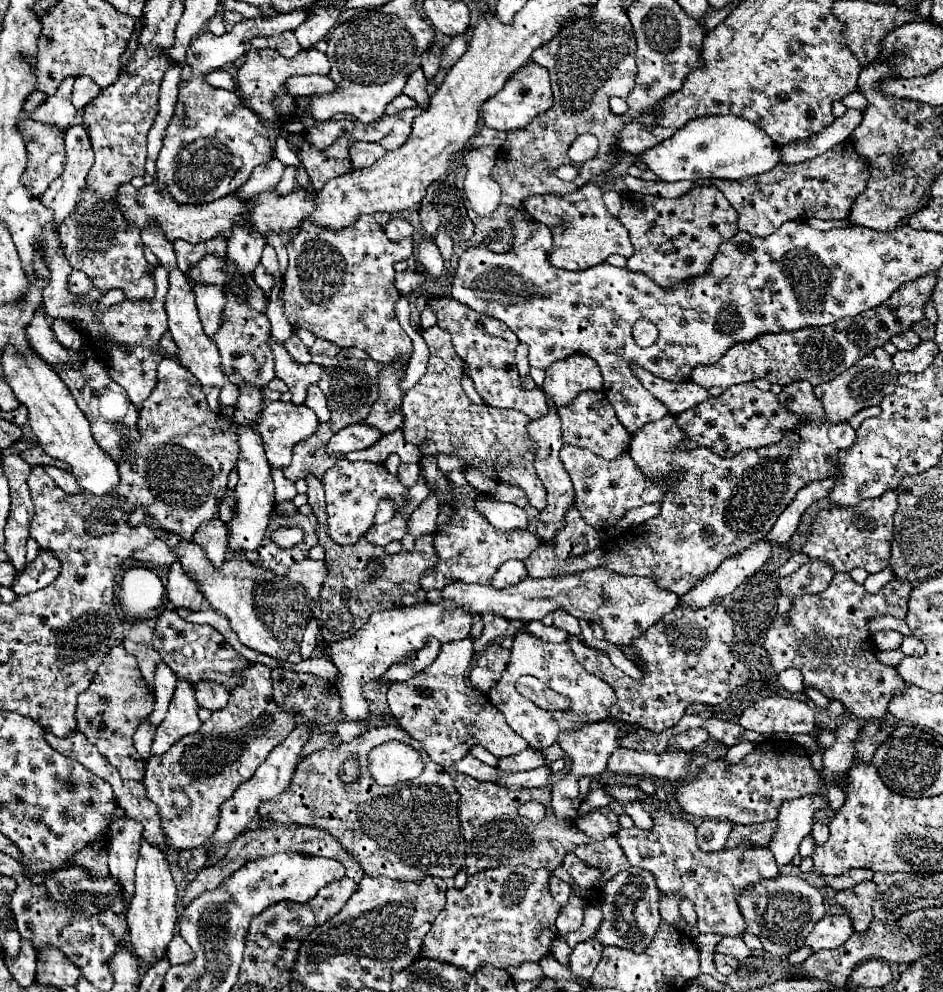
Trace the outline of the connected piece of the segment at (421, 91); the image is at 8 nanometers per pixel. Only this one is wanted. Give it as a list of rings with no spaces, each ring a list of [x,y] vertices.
[[[416,69],[416,71],[412,73],[412,77],[408,77],[408,81],[406,81],[406,85],[404,85],[402,91],[404,91],[408,97],[416,99],[420,109],[428,109],[430,99],[428,99],[428,95],[426,95],[426,77],[424,77],[422,69]]]

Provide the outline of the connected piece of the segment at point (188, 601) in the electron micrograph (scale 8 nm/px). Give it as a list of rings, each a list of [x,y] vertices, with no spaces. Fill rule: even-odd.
[[[174,561],[170,565],[166,595],[174,607],[186,607],[186,609],[200,609],[204,601],[200,587],[184,573],[180,561]]]

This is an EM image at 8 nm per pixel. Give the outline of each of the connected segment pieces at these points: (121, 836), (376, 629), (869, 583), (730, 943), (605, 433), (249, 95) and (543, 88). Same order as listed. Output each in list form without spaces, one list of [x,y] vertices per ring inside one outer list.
[[[116,817],[110,825],[108,867],[110,875],[122,885],[128,901],[134,893],[134,869],[142,843],[142,829],[140,821],[132,821],[130,817]]]
[[[442,597],[438,603],[424,601],[424,603],[418,603],[412,607],[400,607],[400,609],[392,609],[392,611],[374,613],[348,639],[334,641],[334,643],[318,641],[318,647],[324,649],[324,653],[328,655],[328,659],[334,663],[334,667],[338,671],[334,685],[342,697],[342,711],[344,711],[346,719],[350,719],[350,721],[368,721],[370,719],[368,701],[362,695],[364,683],[382,675],[390,665],[410,657],[414,651],[424,647],[424,643],[430,637],[438,639],[440,643],[458,641],[458,639],[466,639],[470,635],[470,629],[472,629],[472,613],[468,613],[468,609],[456,605],[454,601],[448,601]]]
[[[882,569],[880,573],[874,573],[874,575],[868,575],[868,579],[864,581],[864,587],[868,589],[868,591],[872,591],[872,593],[876,593],[878,589],[882,589],[888,581],[892,579],[892,569]]]
[[[724,937],[718,947],[716,947],[718,953],[722,955],[730,955],[730,957],[736,957],[736,959],[744,959],[744,957],[750,957],[752,951],[744,945],[742,937]]]
[[[594,391],[580,393],[572,401],[572,405],[558,407],[558,417],[562,421],[564,445],[590,449],[592,453],[596,453],[602,459],[616,459],[616,457],[620,457],[620,453],[628,451],[628,447],[630,447],[632,435],[624,429],[624,425],[620,425],[610,401],[606,399],[606,395],[602,391],[600,393],[594,393]]]
[[[250,49],[246,53],[244,63],[238,69],[238,77],[236,77],[236,85],[238,85],[238,93],[242,95],[242,99],[248,103],[250,109],[258,111],[258,115],[270,123],[278,123],[282,117],[276,113],[276,109],[272,107],[272,99],[276,95],[286,95],[286,87],[284,81],[292,75],[310,75],[310,73],[318,73],[318,75],[326,75],[328,73],[328,57],[324,53],[320,53],[318,49],[310,49],[310,51],[300,51],[296,53],[296,57],[286,59],[282,57],[278,51],[274,49]]]
[[[530,61],[528,65],[518,69],[504,83],[504,87],[482,105],[482,119],[492,129],[512,131],[512,129],[526,127],[538,113],[544,113],[550,107],[552,107],[552,91],[550,91],[548,71],[542,65],[536,65],[534,61]]]

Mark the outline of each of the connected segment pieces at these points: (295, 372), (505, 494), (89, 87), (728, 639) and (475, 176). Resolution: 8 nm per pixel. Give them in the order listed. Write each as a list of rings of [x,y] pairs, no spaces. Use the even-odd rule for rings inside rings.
[[[268,337],[268,339],[272,345],[272,353],[274,353],[276,377],[288,385],[288,391],[292,393],[292,403],[302,405],[306,399],[308,385],[314,385],[320,379],[320,375],[324,373],[324,369],[314,363],[302,365],[302,363],[294,361],[280,341],[276,341],[274,337]]]
[[[498,483],[496,487],[496,495],[494,495],[498,501],[504,501],[504,503],[514,503],[518,507],[526,507],[528,505],[528,499],[526,499],[526,493],[516,487],[516,485],[504,485],[504,483]]]
[[[78,77],[72,93],[72,97],[76,97],[76,109],[82,109],[88,101],[96,97],[96,93],[100,93],[100,87],[90,77]]]
[[[720,601],[698,611],[678,605],[672,613],[664,615],[656,625],[632,641],[632,647],[640,657],[638,667],[644,673],[642,681],[634,681],[624,675],[620,669],[612,667],[608,655],[586,647],[578,639],[572,639],[570,647],[588,673],[604,679],[616,691],[618,701],[612,707],[612,717],[618,721],[638,723],[652,733],[660,733],[676,725],[688,705],[716,705],[750,681],[750,669],[738,653],[734,623]]]
[[[496,147],[468,149],[462,155],[462,163],[468,169],[468,175],[464,180],[464,192],[470,207],[478,215],[490,215],[501,201],[500,186],[490,177],[490,171],[496,163]]]

